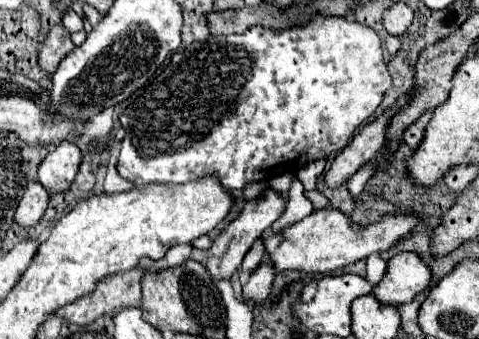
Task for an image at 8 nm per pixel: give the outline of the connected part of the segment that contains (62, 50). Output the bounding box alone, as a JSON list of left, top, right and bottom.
[38,23,74,77]

